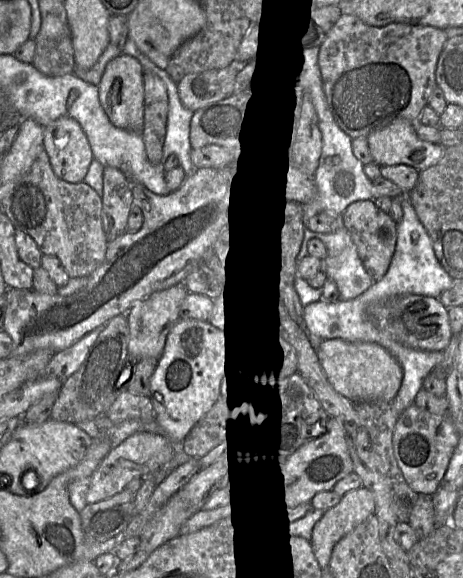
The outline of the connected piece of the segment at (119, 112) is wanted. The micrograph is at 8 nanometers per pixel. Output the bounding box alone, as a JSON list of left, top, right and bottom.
[98,54,144,134]

